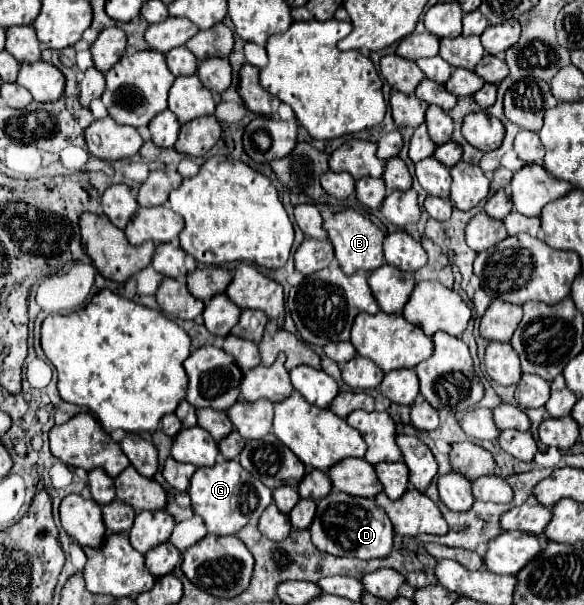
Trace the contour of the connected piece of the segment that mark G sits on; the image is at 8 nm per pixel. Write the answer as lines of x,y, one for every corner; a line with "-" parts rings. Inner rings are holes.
219,461
213,467
201,467
195,471
189,489
191,507
203,517
207,531
213,535
235,535
247,523
257,523
261,513
271,505
271,489
253,479
239,461

